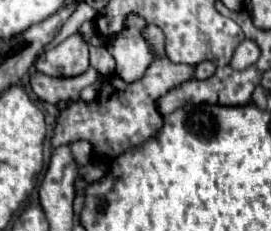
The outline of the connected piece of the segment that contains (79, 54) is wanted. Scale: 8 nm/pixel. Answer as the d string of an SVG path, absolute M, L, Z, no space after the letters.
M81 33L67 37L53 49L47 49L37 59L37 71L49 77L77 77L89 67L89 45Z

